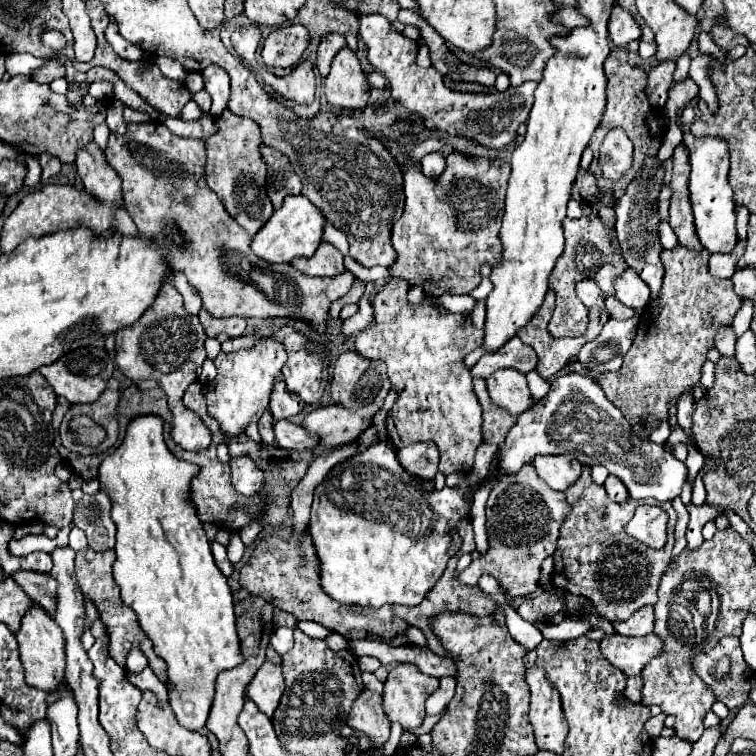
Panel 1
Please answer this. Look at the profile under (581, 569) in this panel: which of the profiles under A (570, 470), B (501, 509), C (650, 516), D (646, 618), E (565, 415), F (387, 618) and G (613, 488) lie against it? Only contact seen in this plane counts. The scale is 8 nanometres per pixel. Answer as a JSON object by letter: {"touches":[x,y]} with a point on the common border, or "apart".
{"A":{"touches":[575,480]},"B":{"touches":[563,522]},"C":{"touches":[640,541]},"D":{"touches":[632,613]},"E":{"touches":[636,499]},"F":"apart","G":{"touches":[611,498]}}

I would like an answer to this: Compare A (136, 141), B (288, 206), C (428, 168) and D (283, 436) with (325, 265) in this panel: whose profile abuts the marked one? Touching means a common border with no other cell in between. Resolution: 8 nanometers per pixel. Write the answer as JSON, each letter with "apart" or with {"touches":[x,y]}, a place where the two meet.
{"A":{"touches":[314,276]},"B":{"touches":[307,256]},"C":"apart","D":"apart"}

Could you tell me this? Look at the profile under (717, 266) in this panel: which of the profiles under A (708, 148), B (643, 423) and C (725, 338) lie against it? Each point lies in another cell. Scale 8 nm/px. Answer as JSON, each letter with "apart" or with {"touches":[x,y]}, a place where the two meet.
{"A":{"touches":[726,253]},"B":{"touches":[713,274]},"C":"apart"}

